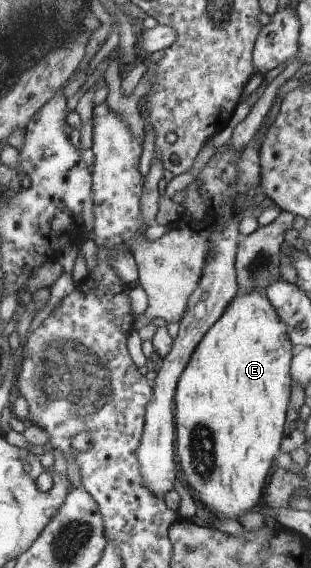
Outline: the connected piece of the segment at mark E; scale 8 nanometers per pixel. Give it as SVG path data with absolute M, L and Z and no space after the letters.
M259 291L237 295L236 299L229 305L226 313L217 321L217 324L205 335L204 341L197 347L192 356L188 369L183 373L176 392L176 429L177 429L177 456L181 470L185 474L187 486L191 487L196 494L197 500L202 503L204 509L209 510L217 520L238 520L244 514L253 511L261 499L264 499L266 487L275 471L277 455L282 449L286 420L291 403L291 376L294 342L290 339L289 329L279 318L278 311L271 304L267 295Z

